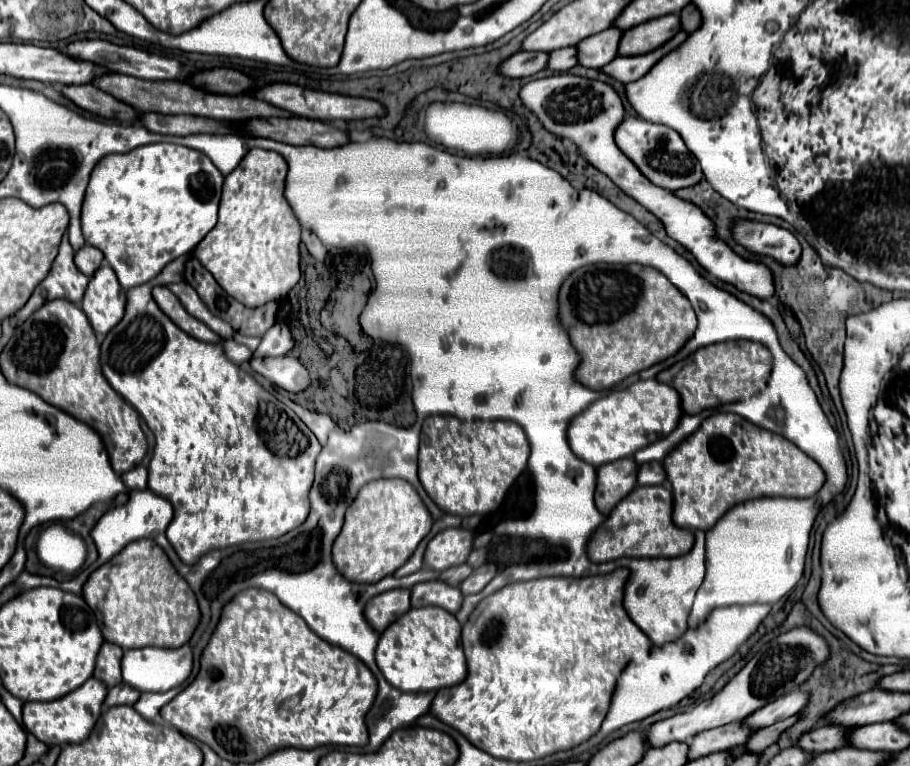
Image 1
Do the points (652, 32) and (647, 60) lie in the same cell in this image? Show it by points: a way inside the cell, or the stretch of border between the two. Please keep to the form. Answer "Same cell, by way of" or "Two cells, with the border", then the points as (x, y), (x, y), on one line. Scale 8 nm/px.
Two cells, with the border (619, 56), (645, 55), (650, 53), (650, 51), (655, 51), (658, 47), (662, 47), (664, 43), (667, 43), (667, 40), (675, 37), (681, 30)

